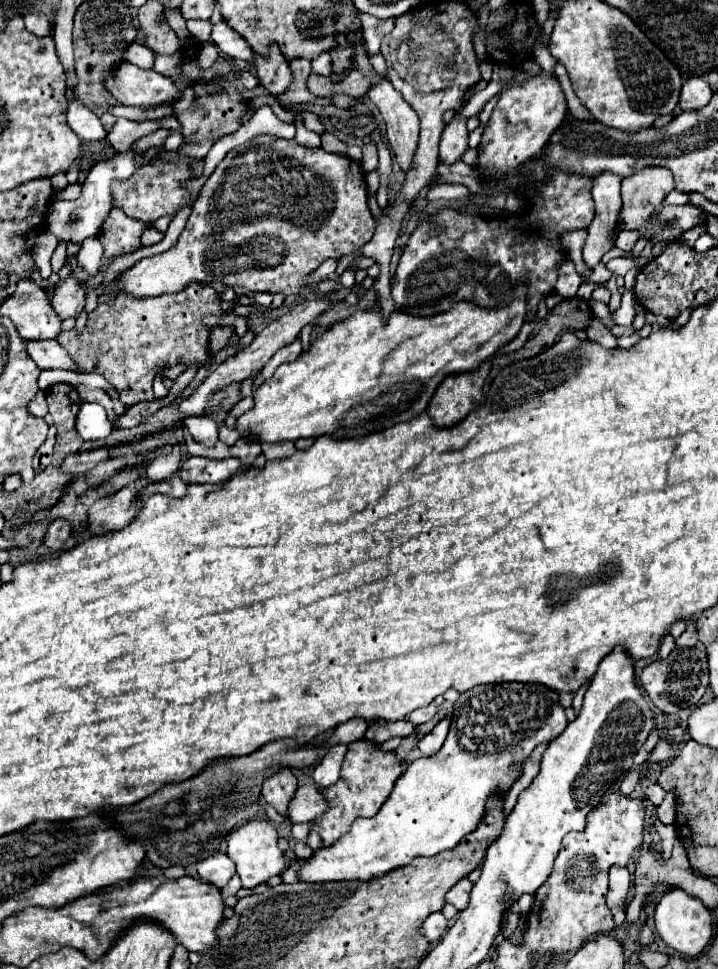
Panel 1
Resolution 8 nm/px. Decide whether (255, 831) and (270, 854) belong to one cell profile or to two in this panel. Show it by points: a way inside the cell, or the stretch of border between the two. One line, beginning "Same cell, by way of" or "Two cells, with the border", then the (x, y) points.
Same cell, by way of (269, 854)

